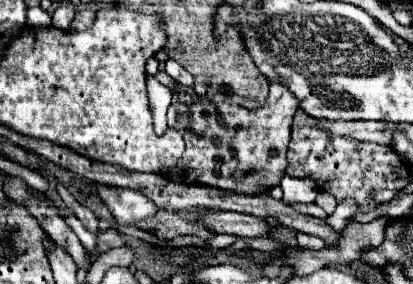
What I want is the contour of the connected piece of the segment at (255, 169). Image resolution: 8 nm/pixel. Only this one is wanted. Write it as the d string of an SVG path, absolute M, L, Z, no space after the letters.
M280 83L270 85L268 101L256 111L202 99L196 99L192 105L174 101L168 107L168 127L182 133L186 151L174 169L162 169L160 175L174 183L204 183L246 195L260 195L258 185L266 185L270 191L280 185L286 173L286 151L296 111L298 99Z

